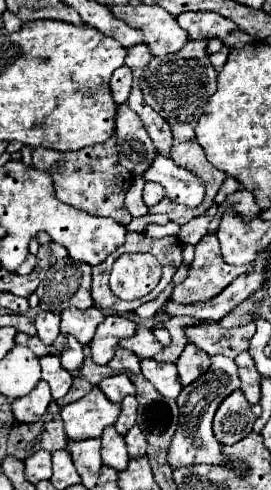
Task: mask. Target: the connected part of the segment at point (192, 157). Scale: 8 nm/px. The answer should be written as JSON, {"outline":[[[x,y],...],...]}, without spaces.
{"outline":[[[190,40],[180,52],[152,58],[148,62],[148,66],[144,68],[142,78],[140,78],[140,90],[144,94],[146,104],[152,106],[172,128],[174,140],[172,140],[172,148],[170,148],[170,158],[176,162],[176,166],[198,174],[198,178],[202,178],[206,182],[206,196],[204,196],[202,204],[196,206],[196,208],[188,208],[184,204],[176,204],[170,198],[164,198],[156,206],[149,208],[148,212],[150,214],[164,212],[176,224],[186,224],[192,218],[204,214],[212,206],[214,196],[216,196],[218,188],[222,186],[222,182],[226,178],[224,172],[220,172],[218,168],[214,168],[206,160],[206,154],[204,154],[202,146],[196,142],[196,136],[194,136],[194,126],[198,124],[198,118],[204,114],[206,102],[216,92],[216,70],[214,70],[214,66],[208,60],[206,44],[208,42],[192,42]]]}

